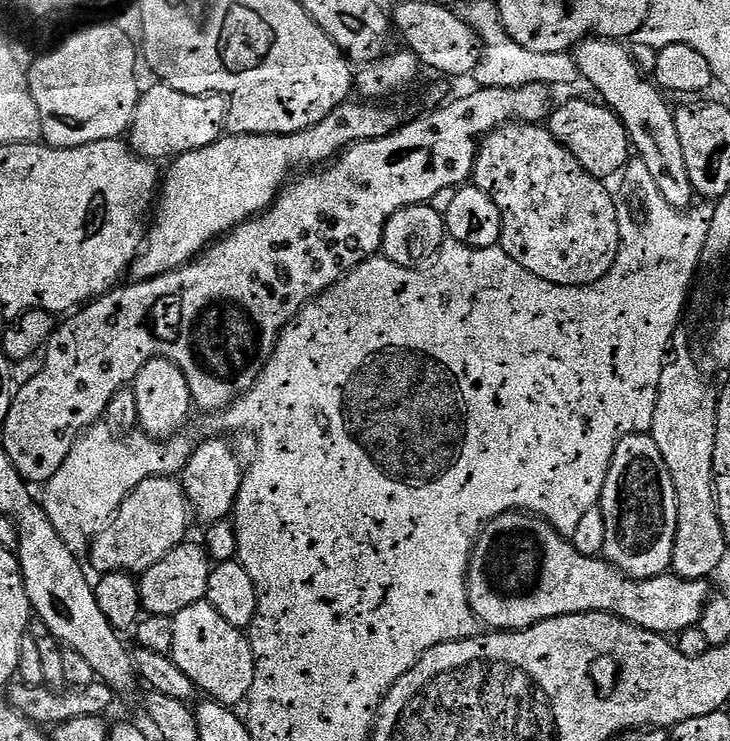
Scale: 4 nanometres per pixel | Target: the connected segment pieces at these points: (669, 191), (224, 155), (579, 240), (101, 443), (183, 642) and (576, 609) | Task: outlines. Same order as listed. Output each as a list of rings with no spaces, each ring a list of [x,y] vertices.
[[[581,40],[574,49],[576,64],[580,68],[581,77],[592,83],[593,90],[597,92],[595,95],[611,108],[626,126],[635,155],[642,162],[646,162],[666,202],[670,202],[675,208],[683,209],[689,203],[687,200],[693,199],[694,193],[684,175],[686,154],[682,154],[682,142],[678,139],[673,105],[668,105],[664,101],[665,93],[649,77],[648,81],[640,73],[635,58],[623,48],[624,46],[618,40]]]
[[[352,103],[338,105],[322,122],[292,136],[225,134],[218,142],[202,146],[202,150],[176,157],[167,165],[168,172],[166,168],[163,173],[162,187],[158,192],[158,211],[147,229],[144,246],[131,266],[131,279],[153,280],[178,270],[182,265],[192,263],[205,248],[228,235],[245,220],[267,212],[289,179],[291,168],[299,164],[316,166],[331,161],[350,145],[363,140],[386,138],[405,123],[406,116],[396,108],[384,108],[388,106],[383,103]]]
[[[509,122],[501,124],[500,127],[489,132],[487,136],[481,139],[480,151],[476,153],[476,165],[472,171],[472,180],[475,187],[480,188],[486,194],[490,194],[490,198],[494,198],[494,202],[502,214],[502,234],[500,235],[499,247],[503,248],[506,254],[510,254],[510,258],[514,258],[514,262],[518,262],[518,266],[530,270],[530,274],[539,276],[546,282],[581,288],[584,284],[598,282],[608,273],[610,266],[614,266],[620,249],[620,216],[616,212],[617,201],[612,200],[611,194],[608,193],[607,187],[609,185],[598,177],[591,176],[580,165],[578,158],[574,158],[574,154],[570,154],[570,150],[566,150],[566,146],[562,146],[556,141],[554,134],[549,132],[547,127],[540,124]]]
[[[104,422],[89,428],[72,447],[62,470],[58,470],[43,489],[42,503],[46,514],[50,522],[54,522],[54,530],[62,534],[66,546],[70,546],[74,553],[87,553],[92,541],[108,528],[124,499],[139,484],[155,476],[179,477],[192,457],[190,444],[180,439],[161,442],[143,434],[118,438],[117,433]]]
[[[207,599],[200,600],[194,606],[186,606],[172,620],[174,632],[176,634],[176,648],[200,648],[200,676],[195,677],[197,689],[208,688],[207,695],[219,704],[229,706],[240,706],[247,701],[248,692],[254,686],[254,670],[256,669],[256,659],[252,653],[252,641],[241,629],[230,626],[214,606],[210,606]]]
[[[517,510],[514,512],[503,512],[498,518],[494,518],[490,523],[485,524],[480,536],[476,540],[476,544],[472,548],[472,557],[468,563],[468,605],[472,607],[472,613],[476,616],[477,621],[481,625],[489,624],[487,627],[492,630],[519,630],[529,628],[539,622],[539,620],[549,620],[550,618],[558,618],[559,616],[569,616],[570,614],[578,614],[579,612],[607,612],[611,615],[618,616],[628,624],[636,624],[639,628],[646,629],[647,632],[659,632],[661,634],[679,634],[685,632],[688,628],[694,628],[699,625],[704,606],[710,599],[710,586],[708,580],[684,580],[681,576],[675,574],[665,574],[655,576],[649,580],[633,580],[626,573],[620,571],[603,558],[595,556],[584,556],[578,549],[572,545],[571,539],[561,536],[560,531],[548,521],[540,516],[533,516],[531,512]]]

